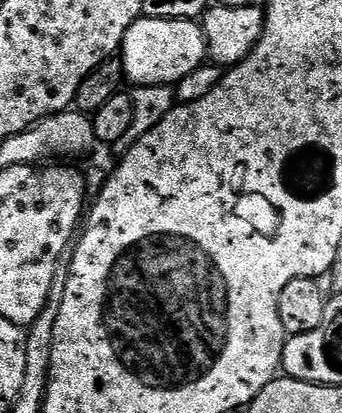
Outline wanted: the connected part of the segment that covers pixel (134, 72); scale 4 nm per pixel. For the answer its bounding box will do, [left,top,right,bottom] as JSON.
[118,17,208,87]

